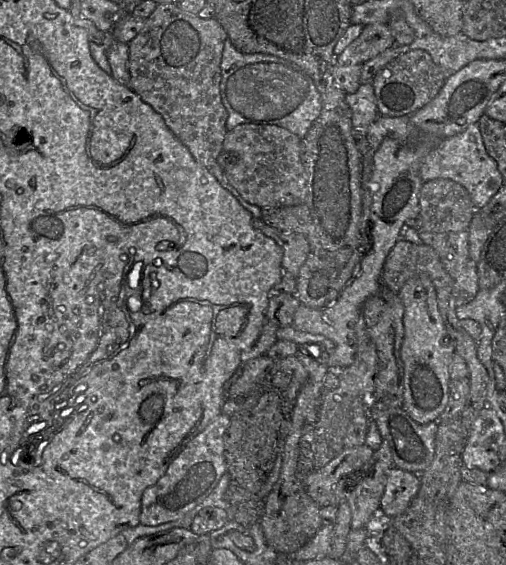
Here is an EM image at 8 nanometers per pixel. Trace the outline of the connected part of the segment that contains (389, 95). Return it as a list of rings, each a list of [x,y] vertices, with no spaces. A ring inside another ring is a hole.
[[[409,50],[384,66],[374,77],[372,86],[380,116],[410,116],[429,103],[451,75],[434,63],[423,50]]]

